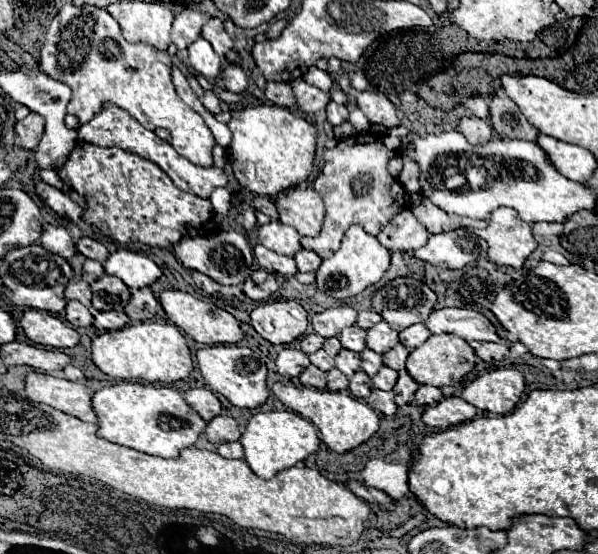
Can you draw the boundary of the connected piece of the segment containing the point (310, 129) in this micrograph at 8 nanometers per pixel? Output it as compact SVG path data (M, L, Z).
M246 105L232 111L228 127L232 131L228 157L238 183L250 193L274 197L312 173L318 131L306 119L290 113L290 109L278 105Z

